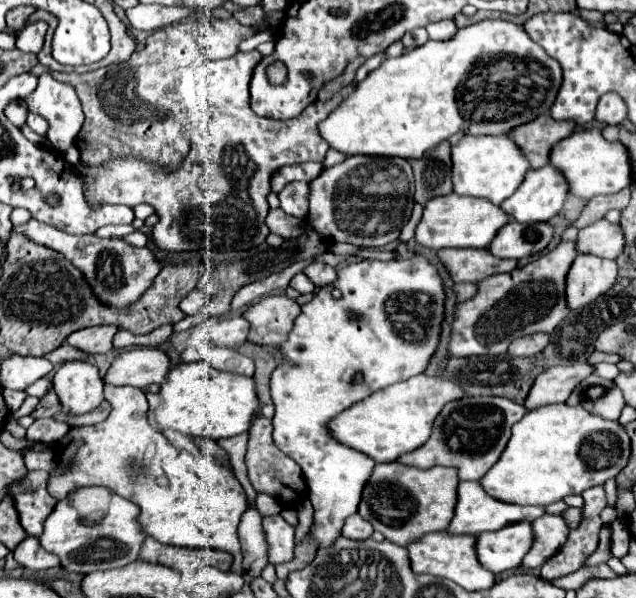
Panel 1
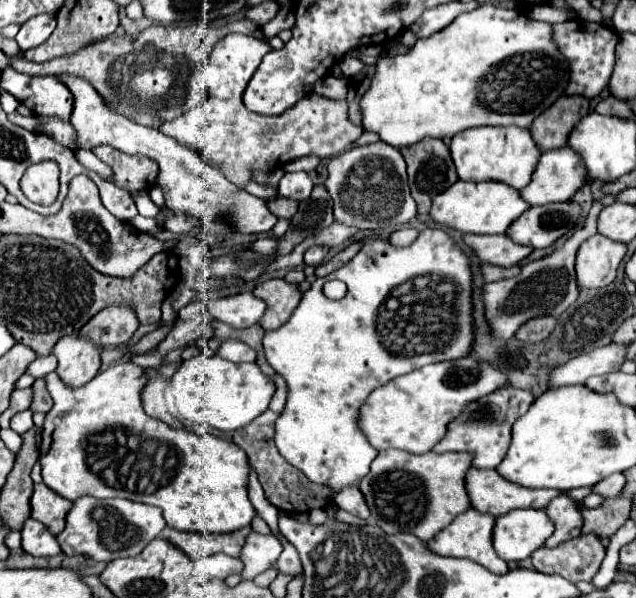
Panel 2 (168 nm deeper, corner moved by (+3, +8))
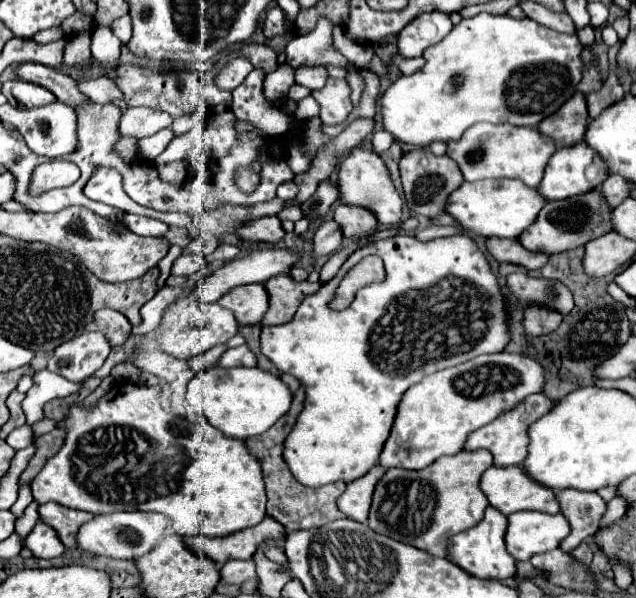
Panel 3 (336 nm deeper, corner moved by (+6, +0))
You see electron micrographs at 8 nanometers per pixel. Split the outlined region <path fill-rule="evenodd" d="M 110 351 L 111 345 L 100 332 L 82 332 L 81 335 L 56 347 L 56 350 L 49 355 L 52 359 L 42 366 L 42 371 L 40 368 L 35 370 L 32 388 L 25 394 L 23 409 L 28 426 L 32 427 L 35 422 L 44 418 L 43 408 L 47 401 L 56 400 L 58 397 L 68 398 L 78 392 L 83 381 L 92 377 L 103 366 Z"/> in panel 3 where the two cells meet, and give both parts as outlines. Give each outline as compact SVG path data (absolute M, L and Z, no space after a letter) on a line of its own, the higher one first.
M82 332L81 335L56 347L56 350L49 355L52 359L45 363L45 366L69 381L82 384L84 380L92 377L103 366L102 364L106 361L106 357L109 357L110 351L111 345L104 334L100 332Z
M42 366L42 371L37 368L33 374L33 385L26 394L23 401L23 409L26 414L28 426L44 418L43 408L47 401L56 400L58 397L68 398L78 392L81 383L75 383L61 377Z

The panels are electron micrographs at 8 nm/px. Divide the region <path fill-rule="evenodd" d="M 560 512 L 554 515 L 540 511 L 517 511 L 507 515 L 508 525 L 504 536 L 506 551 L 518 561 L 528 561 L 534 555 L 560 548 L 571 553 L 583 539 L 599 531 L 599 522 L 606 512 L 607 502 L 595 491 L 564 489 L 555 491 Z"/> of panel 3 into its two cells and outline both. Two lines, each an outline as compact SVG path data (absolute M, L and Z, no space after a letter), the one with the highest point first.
M564 489L555 491L560 514L568 520L570 534L559 543L560 550L571 553L583 539L599 531L607 502L595 491Z
M517 511L507 515L508 525L504 536L506 551L518 561L528 561L534 555L559 548L559 543L570 534L568 520L559 512L554 515L540 511Z

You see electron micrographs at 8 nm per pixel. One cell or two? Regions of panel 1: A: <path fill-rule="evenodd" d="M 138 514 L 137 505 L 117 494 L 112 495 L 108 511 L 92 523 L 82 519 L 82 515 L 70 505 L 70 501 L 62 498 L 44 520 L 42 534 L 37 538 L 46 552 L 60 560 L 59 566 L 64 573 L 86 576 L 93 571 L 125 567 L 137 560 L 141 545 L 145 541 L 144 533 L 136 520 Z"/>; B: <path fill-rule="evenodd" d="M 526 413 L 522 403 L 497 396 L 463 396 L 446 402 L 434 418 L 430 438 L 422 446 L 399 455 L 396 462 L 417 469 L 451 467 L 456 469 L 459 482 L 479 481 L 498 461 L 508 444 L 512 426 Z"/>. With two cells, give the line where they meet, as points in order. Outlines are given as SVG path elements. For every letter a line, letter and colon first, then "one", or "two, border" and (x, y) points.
A: one
B: one

